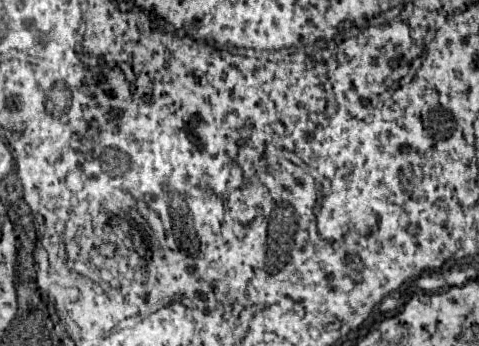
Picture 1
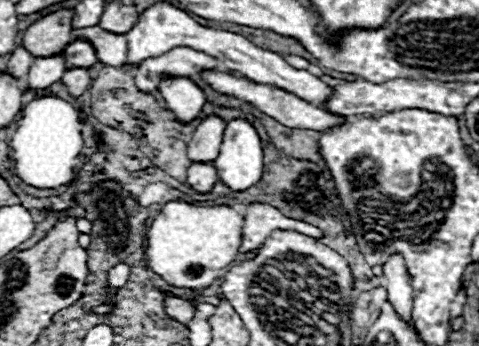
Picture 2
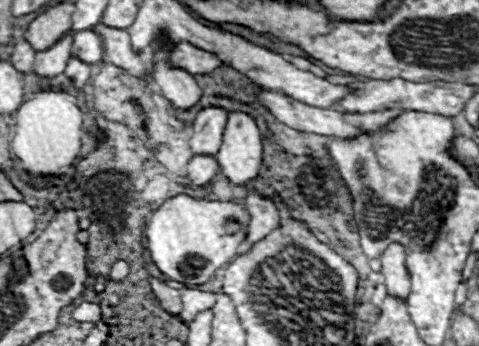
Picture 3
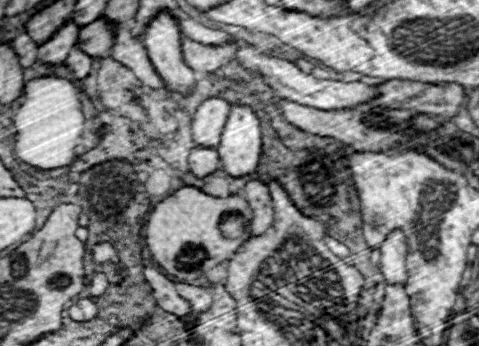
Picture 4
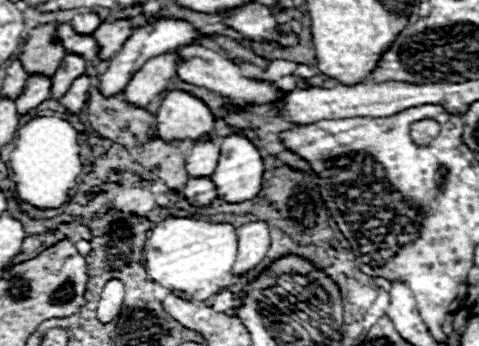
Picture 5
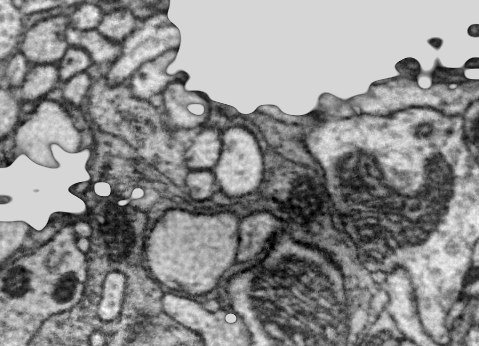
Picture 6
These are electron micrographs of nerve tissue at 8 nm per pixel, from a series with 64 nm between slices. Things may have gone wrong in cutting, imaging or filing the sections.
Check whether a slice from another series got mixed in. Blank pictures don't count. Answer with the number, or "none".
1

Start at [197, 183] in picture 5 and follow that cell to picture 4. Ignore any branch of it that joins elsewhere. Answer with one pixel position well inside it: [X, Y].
[203, 161]

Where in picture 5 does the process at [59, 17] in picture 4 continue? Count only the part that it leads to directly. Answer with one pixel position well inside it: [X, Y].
[43, 54]

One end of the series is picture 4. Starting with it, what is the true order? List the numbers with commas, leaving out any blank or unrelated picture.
4, 3, 2, 6, 5

